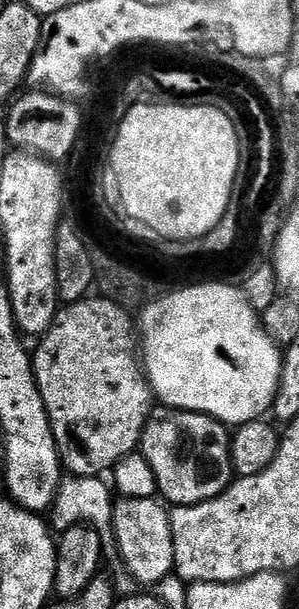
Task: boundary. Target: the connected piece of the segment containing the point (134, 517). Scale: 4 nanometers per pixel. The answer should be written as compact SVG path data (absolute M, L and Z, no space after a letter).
M121 498L114 504L113 523L112 530L115 535L116 549L120 551L129 573L138 582L154 587L174 571L175 542L172 541L170 514L169 510L159 500L155 498Z

